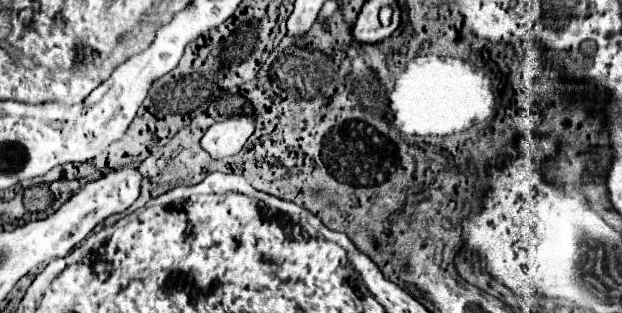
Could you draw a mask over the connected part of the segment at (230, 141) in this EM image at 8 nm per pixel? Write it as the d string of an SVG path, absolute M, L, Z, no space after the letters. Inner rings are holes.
M257 113L235 115L223 123L215 123L201 139L201 147L209 155L235 155L243 149L247 139L255 131Z

